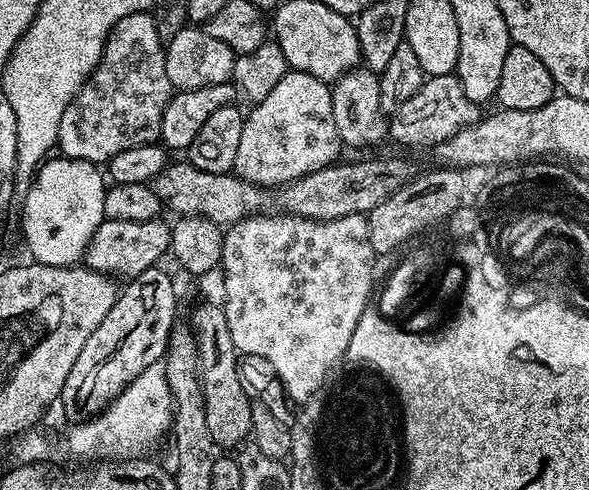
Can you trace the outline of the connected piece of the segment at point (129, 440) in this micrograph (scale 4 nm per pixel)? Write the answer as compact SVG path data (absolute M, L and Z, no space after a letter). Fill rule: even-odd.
M159 361L152 364L152 366L141 368L139 369L139 371L135 373L135 375L136 377L134 377L133 380L129 382L128 389L126 389L125 392L122 393L121 396L118 397L117 400L114 401L112 405L110 405L111 403L109 403L107 407L105 407L103 411L101 411L99 414L93 415L91 418L85 419L83 422L80 422L80 423L85 422L85 424L78 425L77 428L74 429L73 432L69 434L68 448L70 451L73 452L74 455L100 456L96 458L132 458L135 457L137 454L143 453L140 452L143 450L143 448L150 447L154 442L158 441L163 436L163 434L165 436L165 434L171 429L171 422L172 422L172 417L174 415L174 409L172 407L172 395L170 394L169 383L168 381L166 381L166 374L163 363Z

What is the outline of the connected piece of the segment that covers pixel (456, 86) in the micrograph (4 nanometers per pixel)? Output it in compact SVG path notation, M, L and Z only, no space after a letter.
M455 75L429 76L418 90L418 94L406 98L406 102L402 102L402 106L398 106L396 111L391 113L388 120L388 136L408 148L431 149L446 138L458 134L458 130L475 124L481 116L481 105L470 102L470 98L462 94L460 81Z

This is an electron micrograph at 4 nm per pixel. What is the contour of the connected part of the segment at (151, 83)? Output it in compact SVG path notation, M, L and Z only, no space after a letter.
M151 11L139 12L138 14L130 14L126 18L122 18L122 22L118 22L114 26L114 30L108 36L108 41L104 47L102 58L98 62L98 66L88 77L88 81L82 86L82 90L77 94L74 101L74 116L76 112L76 140L80 144L93 144L98 151L108 154L111 152L120 152L123 148L130 146L138 146L139 144L153 143L160 135L160 123L162 122L162 114L168 105L168 99L174 95L174 89L170 78L166 74L166 58L164 50L166 44L158 38L158 26L156 25L156 17Z

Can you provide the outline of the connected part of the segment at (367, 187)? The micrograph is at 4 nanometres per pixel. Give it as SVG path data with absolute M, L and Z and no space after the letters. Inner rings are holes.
M392 156L389 160L356 160L353 164L333 162L310 174L300 176L280 187L261 186L242 180L235 174L210 174L198 170L198 166L187 162L169 163L150 182L154 194L158 194L165 209L173 208L180 216L202 216L210 218L217 226L231 226L248 216L287 213L307 220L333 220L347 216L362 216L374 210L378 202L384 202L391 192L408 184L418 175L408 160Z

